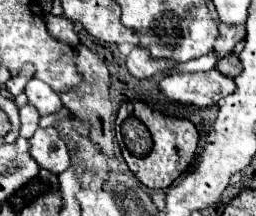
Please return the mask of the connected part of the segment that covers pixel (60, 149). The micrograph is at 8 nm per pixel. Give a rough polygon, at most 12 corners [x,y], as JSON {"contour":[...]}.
{"contour":[[37,128],[29,140],[35,162],[61,174],[69,154],[59,132]]}

